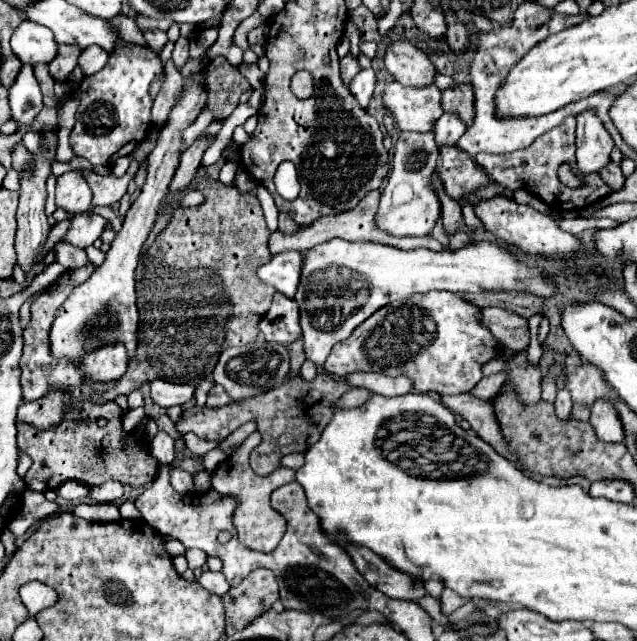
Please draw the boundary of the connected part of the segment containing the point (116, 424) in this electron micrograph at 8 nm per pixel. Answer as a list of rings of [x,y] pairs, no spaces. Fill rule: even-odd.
[[[85,386],[67,392],[77,398],[77,404],[65,414],[63,422],[57,428],[37,430],[31,424],[17,422],[19,448],[33,462],[25,476],[27,488],[35,492],[47,492],[55,490],[65,480],[77,480],[89,486],[97,486],[107,480],[131,484],[133,488],[151,484],[157,474],[157,460],[149,452],[149,440],[145,438],[145,434],[139,430],[133,430],[129,434],[123,432],[123,412],[115,402],[107,402],[103,406],[83,402],[83,398],[93,396],[93,392]],[[99,418],[105,418],[107,424],[99,426]]]

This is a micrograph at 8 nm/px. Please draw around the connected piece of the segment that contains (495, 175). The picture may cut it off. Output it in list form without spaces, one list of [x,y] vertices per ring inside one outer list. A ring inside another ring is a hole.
[[[569,116],[565,118],[557,128],[549,130],[545,136],[539,136],[533,146],[525,148],[525,150],[517,150],[511,154],[477,154],[477,164],[501,186],[509,188],[509,190],[517,190],[517,188],[525,188],[531,194],[539,196],[545,204],[549,204],[551,208],[559,210],[559,212],[569,212],[569,210],[583,210],[587,206],[593,206],[595,202],[599,202],[601,198],[609,196],[613,190],[599,178],[599,174],[579,174],[581,180],[585,182],[583,188],[571,190],[567,186],[563,186],[557,178],[557,168],[567,162],[573,172],[577,174],[577,162],[575,162],[575,118]]]

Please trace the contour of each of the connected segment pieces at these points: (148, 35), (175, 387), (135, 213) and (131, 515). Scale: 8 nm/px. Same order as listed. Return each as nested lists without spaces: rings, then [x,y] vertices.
[[[157,28],[155,30],[143,30],[143,36],[155,54],[159,54],[161,48],[167,44],[167,34],[163,30],[157,30]]]
[[[163,380],[151,382],[151,398],[155,404],[169,408],[169,406],[185,406],[189,400],[193,400],[195,386],[189,384],[171,384]]]
[[[205,72],[195,74],[193,78],[185,80],[185,88],[181,98],[177,100],[175,108],[169,112],[169,120],[165,122],[155,150],[149,154],[149,172],[147,172],[147,182],[137,196],[137,200],[131,204],[121,232],[115,236],[111,242],[111,248],[107,252],[107,258],[101,266],[95,268],[91,278],[83,284],[79,284],[65,304],[57,310],[57,316],[51,324],[49,330],[49,350],[55,358],[71,358],[77,364],[81,364],[83,356],[103,348],[103,344],[125,344],[127,354],[131,356],[137,348],[137,322],[139,322],[139,312],[135,306],[135,268],[139,262],[141,246],[147,240],[153,224],[157,210],[163,202],[163,196],[167,192],[169,182],[173,180],[173,172],[177,170],[179,156],[181,156],[181,130],[185,130],[193,120],[199,116],[201,108],[205,106],[205,86],[203,86],[203,76]]]
[[[127,500],[120,507],[120,514],[122,519],[136,520],[140,518],[140,513],[137,510],[134,501]]]

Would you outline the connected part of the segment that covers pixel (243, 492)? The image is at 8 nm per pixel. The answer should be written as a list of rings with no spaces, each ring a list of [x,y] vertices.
[[[253,432],[249,438],[243,440],[243,444],[239,446],[237,452],[233,452],[223,464],[219,464],[219,468],[211,474],[211,486],[213,490],[217,490],[219,494],[227,494],[227,496],[235,496],[239,498],[239,506],[235,510],[233,522],[235,528],[239,532],[239,540],[243,544],[247,544],[249,548],[257,550],[257,552],[273,552],[273,548],[279,544],[281,536],[285,534],[285,518],[281,514],[277,514],[271,504],[269,504],[269,496],[273,490],[277,490],[279,486],[295,480],[295,474],[291,468],[277,468],[275,472],[271,472],[269,476],[257,476],[251,466],[249,466],[249,454],[251,450],[259,444],[261,434]]]

